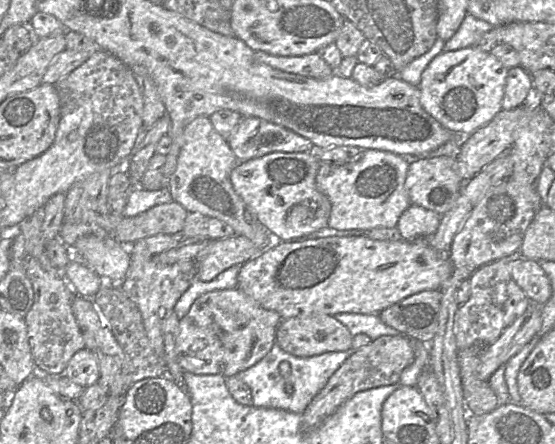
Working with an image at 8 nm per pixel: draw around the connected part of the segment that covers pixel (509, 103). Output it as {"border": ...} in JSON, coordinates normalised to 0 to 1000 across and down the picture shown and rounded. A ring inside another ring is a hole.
{"border":[[[939,149],[915,155],[903,248],[921,248],[951,232],[959,216],[955,164]]]}

